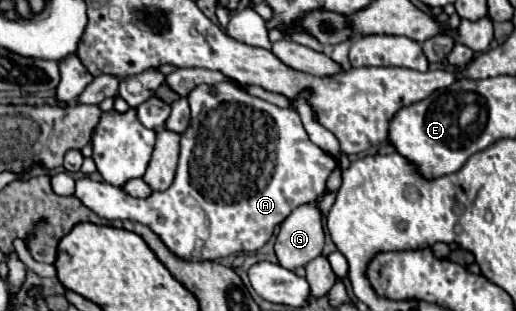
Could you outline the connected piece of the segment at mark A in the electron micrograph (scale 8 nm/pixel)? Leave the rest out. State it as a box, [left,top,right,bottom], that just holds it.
[77,82,337,260]

